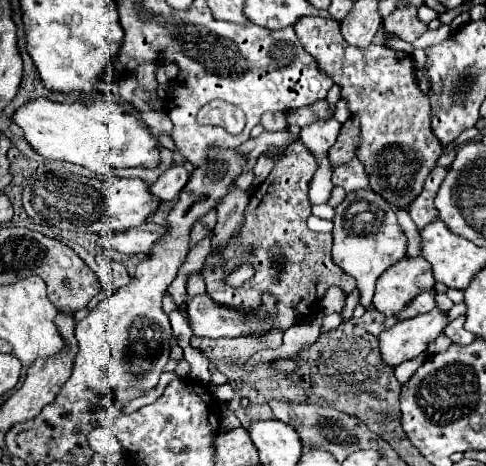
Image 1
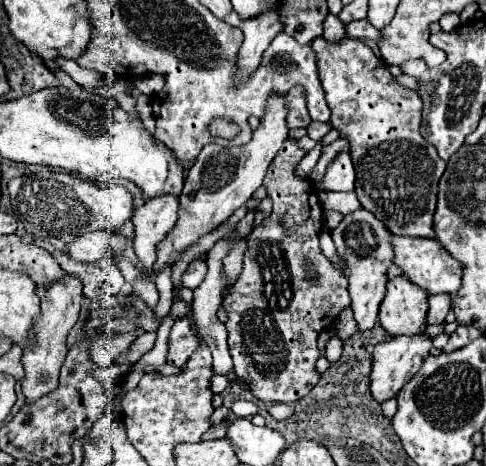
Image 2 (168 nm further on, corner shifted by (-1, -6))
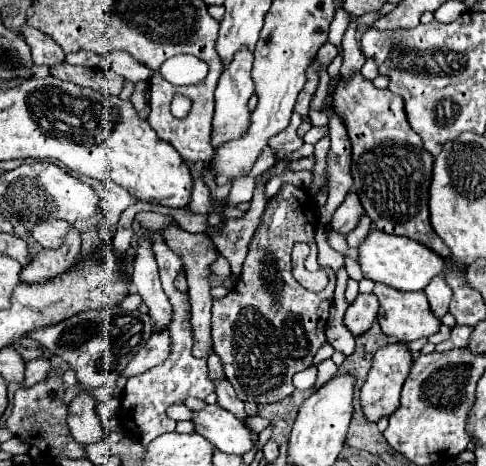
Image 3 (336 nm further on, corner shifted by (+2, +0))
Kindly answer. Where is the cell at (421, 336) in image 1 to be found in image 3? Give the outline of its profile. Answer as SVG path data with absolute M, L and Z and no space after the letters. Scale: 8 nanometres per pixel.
M391 342L375 352L371 370L361 388L361 404L363 404L363 412L365 412L367 420L377 422L381 416L389 416L395 412L395 408L399 406L399 392L411 370L411 364L413 364L413 356L411 356L407 344L403 344L403 342Z

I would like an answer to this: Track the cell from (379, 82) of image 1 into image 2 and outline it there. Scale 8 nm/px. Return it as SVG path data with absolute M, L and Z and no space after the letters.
M318 38L314 40L312 48L318 54L320 82L326 92L326 102L332 110L330 124L340 132L340 138L346 138L350 142L350 156L356 170L354 190L362 208L372 212L396 236L436 238L432 218L436 210L438 180L446 168L446 162L442 162L436 148L420 136L420 96L392 82L392 74L386 68L378 66L380 58L376 58L374 52L360 40L346 38L340 44L326 44L324 38Z

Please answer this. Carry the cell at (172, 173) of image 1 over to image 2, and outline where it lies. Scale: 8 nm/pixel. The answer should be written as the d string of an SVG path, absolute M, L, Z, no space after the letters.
M158 196L148 200L132 216L134 224L134 252L138 256L138 268L154 272L158 244L174 228L178 220L178 198Z

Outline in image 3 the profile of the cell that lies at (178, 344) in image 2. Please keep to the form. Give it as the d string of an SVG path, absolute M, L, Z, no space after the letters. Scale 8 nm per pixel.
M167 330L167 334L155 332L155 334L147 340L145 348L139 350L139 352L135 354L135 358L127 364L127 368L123 370L123 374L125 374L125 376L137 376L137 374L141 374L141 372L157 366L159 362L165 362L167 354L171 352L171 342L169 342L169 340L171 340L171 338L169 338L169 330Z

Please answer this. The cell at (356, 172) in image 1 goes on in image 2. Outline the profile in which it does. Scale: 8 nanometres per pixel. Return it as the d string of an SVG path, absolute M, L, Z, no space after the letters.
M340 152L326 170L326 176L316 184L318 192L352 192L354 190L354 166L348 152Z

